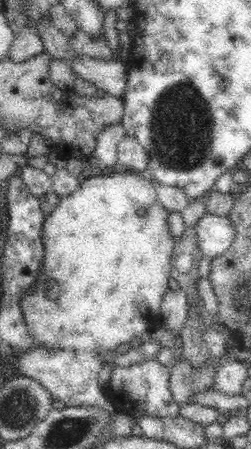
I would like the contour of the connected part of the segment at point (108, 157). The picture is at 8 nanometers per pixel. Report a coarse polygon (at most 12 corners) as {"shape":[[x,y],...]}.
{"shape":[[122,123],[105,125],[87,159],[100,168],[117,162],[117,144],[128,134]]}

